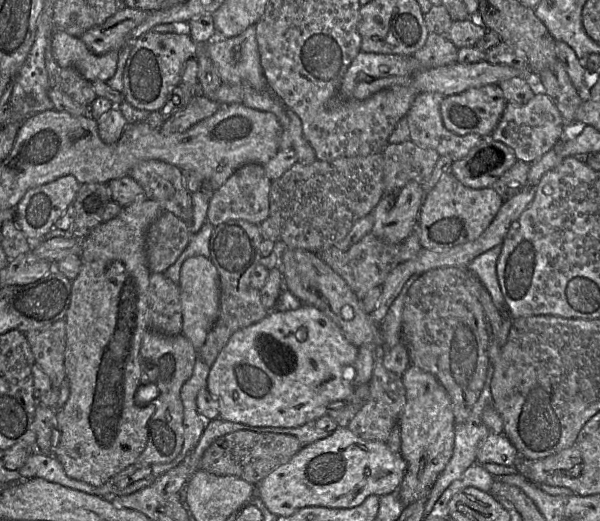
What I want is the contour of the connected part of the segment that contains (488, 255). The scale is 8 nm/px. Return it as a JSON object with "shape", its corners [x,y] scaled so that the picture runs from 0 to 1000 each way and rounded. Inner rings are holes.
{"shape":[[[838,464],[828,468],[802,489],[795,491],[780,514],[795,528],[808,553],[815,559],[823,583],[833,595],[837,612],[852,610],[845,583],[835,559],[828,532],[828,501],[838,476]]]}

